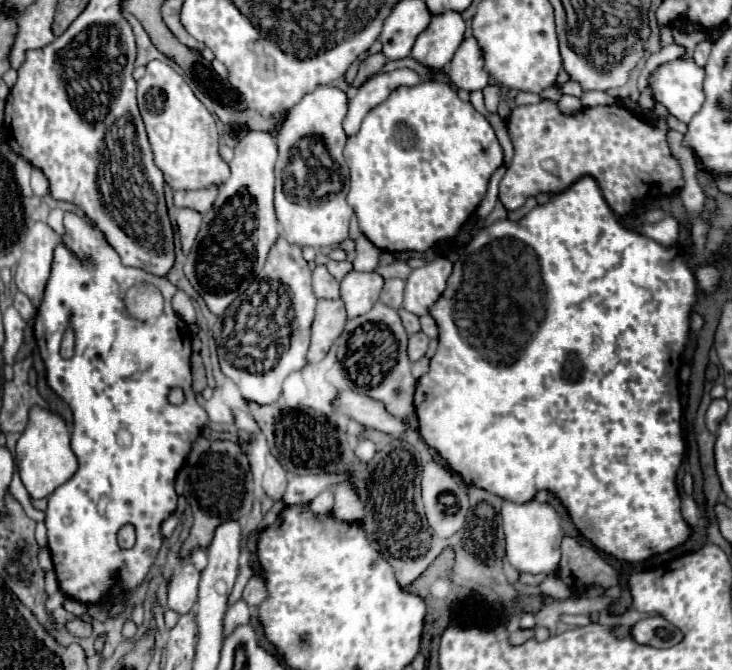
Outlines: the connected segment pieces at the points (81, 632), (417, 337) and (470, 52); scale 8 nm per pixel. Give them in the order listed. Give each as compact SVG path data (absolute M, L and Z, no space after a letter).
M74 618L70 624L68 624L68 632L74 634L74 636L90 636L92 634L92 626L80 618Z
M424 332L412 334L410 340L408 340L408 358L410 358L410 362L416 362L416 360L424 358L424 354L428 350L428 344L430 344L430 338Z
M474 36L462 40L446 74L452 86L468 92L482 90L490 82L490 74L484 68L484 50Z

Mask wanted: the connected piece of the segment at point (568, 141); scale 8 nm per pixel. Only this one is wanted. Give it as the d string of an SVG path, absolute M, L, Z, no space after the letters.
M550 100L512 108L512 112L506 120L506 126L508 126L512 144L514 144L514 160L500 182L500 192L498 192L500 202L504 204L504 208L508 212L518 210L524 206L524 202L530 196L538 196L540 192L546 192L546 194L564 192L568 186L572 186L582 176L590 176L598 182L598 186L600 186L608 206L614 210L614 214L624 218L624 216L628 216L632 206L640 204L654 190L664 192L664 194L682 190L684 188L684 172L682 172L678 158L674 158L674 154L668 146L668 138L666 138L670 132L670 126L668 126L670 114L660 102L656 102L654 114L656 114L658 122L648 124L622 106L584 108L570 116L562 114L556 108L556 102L550 102Z

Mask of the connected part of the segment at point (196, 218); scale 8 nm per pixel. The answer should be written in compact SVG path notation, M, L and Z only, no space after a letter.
M180 210L178 212L178 232L180 232L180 242L182 242L182 252L184 256L190 252L192 244L194 244L194 238L200 230L200 222L202 222L202 216L194 210Z

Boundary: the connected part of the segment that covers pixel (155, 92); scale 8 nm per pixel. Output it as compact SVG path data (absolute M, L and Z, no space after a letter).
M150 62L146 66L146 76L138 80L138 106L154 162L172 190L202 190L220 186L230 178L230 168L220 156L220 134L212 114L172 66L164 62Z

